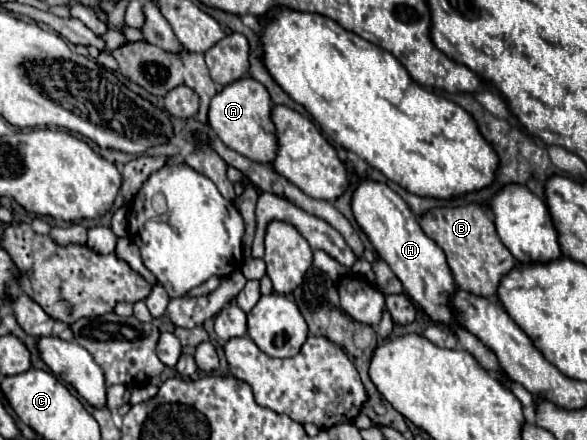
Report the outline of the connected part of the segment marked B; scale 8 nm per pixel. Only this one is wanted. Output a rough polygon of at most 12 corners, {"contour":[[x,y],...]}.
{"contour":[[478,204],[434,208],[420,226],[460,290],[496,298],[518,260]]}

